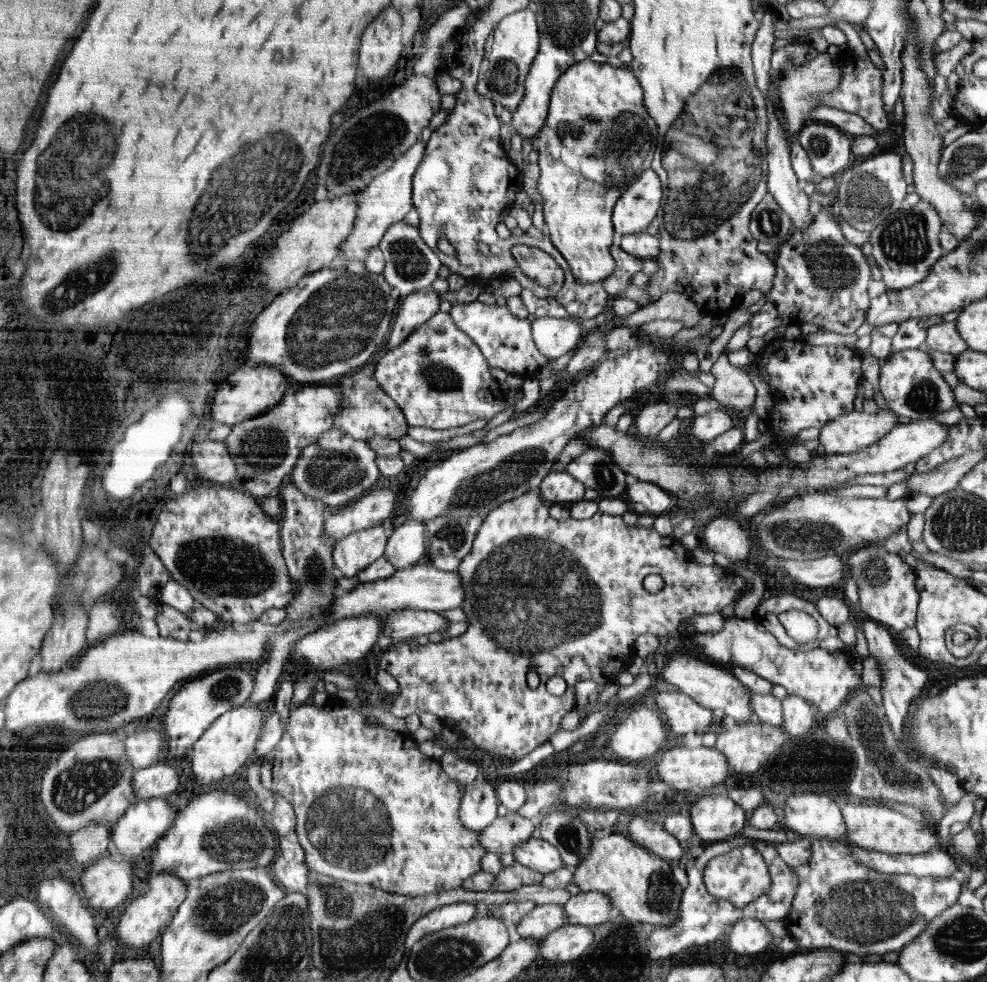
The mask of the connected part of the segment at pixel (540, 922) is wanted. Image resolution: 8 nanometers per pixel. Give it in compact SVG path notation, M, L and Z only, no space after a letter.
M562 904L535 905L532 911L516 924L517 935L541 939L564 924L567 923Z

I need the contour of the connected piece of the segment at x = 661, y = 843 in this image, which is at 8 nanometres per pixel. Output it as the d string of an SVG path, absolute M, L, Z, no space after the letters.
M634 817L630 820L627 837L648 852L669 858L675 863L680 862L680 856L684 854L684 848L678 844L680 840L666 832L662 824L649 819Z

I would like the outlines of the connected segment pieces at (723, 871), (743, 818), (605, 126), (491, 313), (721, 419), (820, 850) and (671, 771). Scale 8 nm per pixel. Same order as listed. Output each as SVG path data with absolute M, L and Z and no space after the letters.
M752 845L736 847L730 852L712 858L704 870L704 882L707 889L716 898L725 898L734 906L744 908L756 898L770 892L770 876L763 854Z
M705 794L694 800L689 817L696 834L705 843L726 841L738 836L740 829L748 822L748 814L727 794Z
M588 59L572 66L556 82L550 104L544 128L530 140L540 166L537 182L544 222L552 244L567 260L576 281L582 284L602 282L616 269L616 260L611 255L616 237L612 224L616 201L633 183L632 178L636 181L644 170L651 169L650 162L658 147L657 125L655 119L648 117L638 76L627 66L612 61L598 64Z
M472 301L462 305L452 304L449 314L460 330L474 339L492 368L502 368L507 374L515 374L525 381L536 378L542 366L545 366L548 358L538 350L533 341L531 322L526 318L516 318L516 315L510 314L506 306L488 306Z
M717 409L701 416L694 416L690 431L687 431L687 434L690 438L694 438L697 443L708 444L734 426L733 415L728 414L726 410Z
M813 837L813 856L806 863L800 863L797 867L794 867L794 872L798 874L798 890L794 893L794 901L790 905L790 913L783 920L786 930L789 932L789 936L792 940L798 944L799 951L812 950L812 949L834 949L840 952L853 952L862 957L870 954L886 954L888 952L896 952L904 949L904 946L912 942L916 936L922 933L924 927L928 925L930 920L938 917L948 907L958 902L959 894L963 889L962 884L956 880L953 876L950 878L930 878L928 876L918 876L910 874L886 874L876 869L872 870L868 865L862 865L862 863L856 864L856 859L850 855L850 849L848 849L848 842L840 839L818 838Z
M681 743L679 746L668 748L662 751L662 759L659 762L655 762L653 770L656 772L656 780L667 784L674 790L689 790L694 786L700 788L708 788L708 786L714 786L718 782L722 782L724 778L730 776L730 768L728 768L728 758L716 750L715 746L708 748L704 745L688 749Z

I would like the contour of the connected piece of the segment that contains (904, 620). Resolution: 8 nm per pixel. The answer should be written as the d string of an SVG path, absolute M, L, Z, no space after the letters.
M874 544L858 549L846 562L846 576L856 580L856 590L860 601L856 606L868 615L870 620L880 622L886 628L896 629L899 633L906 628L916 627L916 610L920 595L916 590L915 573L904 562L905 556L890 554L883 544Z

